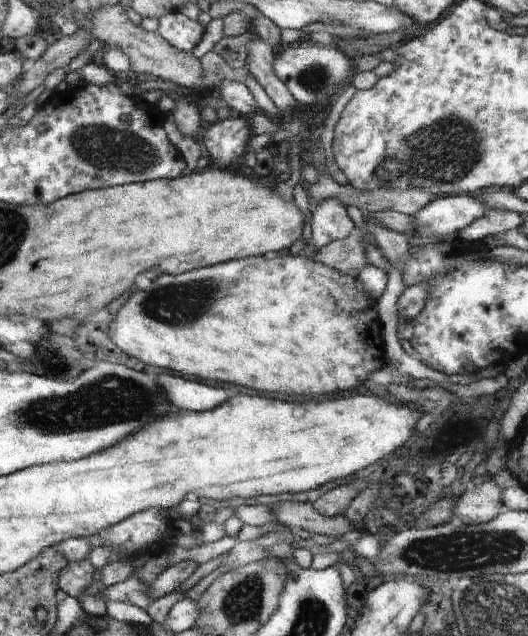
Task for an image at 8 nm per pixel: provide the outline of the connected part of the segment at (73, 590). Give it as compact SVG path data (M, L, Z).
M88 559L70 561L62 571L58 586L68 595L69 599L77 599L95 580L96 570Z

